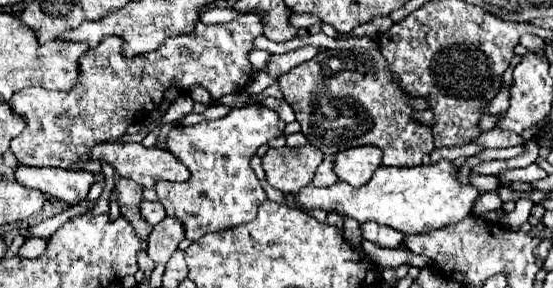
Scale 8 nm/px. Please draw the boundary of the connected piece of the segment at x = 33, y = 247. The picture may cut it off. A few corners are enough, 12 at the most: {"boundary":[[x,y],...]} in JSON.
{"boundary":[[29,238],[17,256],[27,259],[40,257],[48,240]]}

